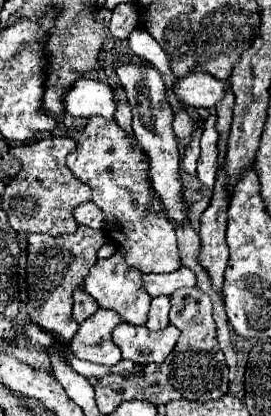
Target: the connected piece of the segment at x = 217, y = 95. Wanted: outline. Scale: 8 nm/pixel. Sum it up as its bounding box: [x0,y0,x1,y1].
[172,71,228,107]

